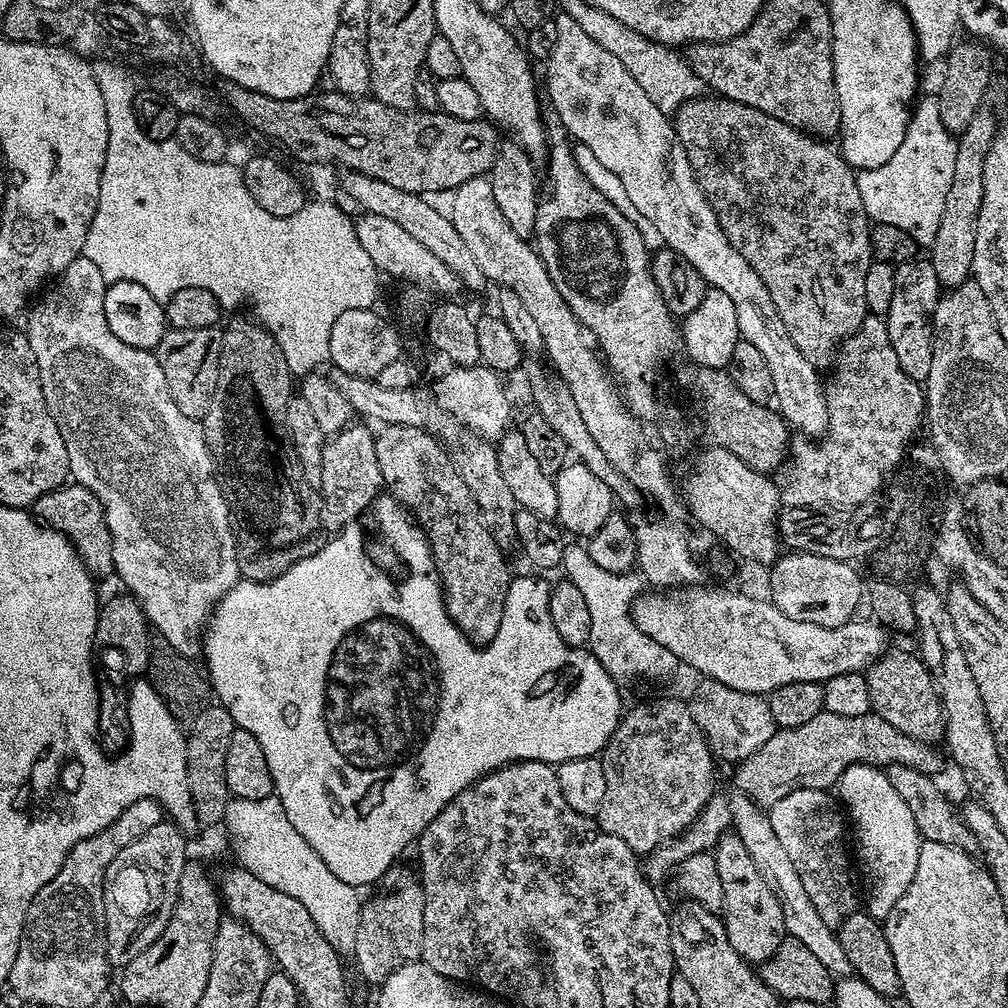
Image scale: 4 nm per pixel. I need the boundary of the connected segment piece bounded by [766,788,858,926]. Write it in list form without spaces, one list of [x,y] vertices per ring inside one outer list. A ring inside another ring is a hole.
[[[823,788],[794,790],[786,794],[786,798],[778,798],[778,802],[774,802],[766,813],[783,849],[790,854],[790,859],[798,870],[802,886],[806,886],[806,894],[810,894],[814,902],[814,910],[818,910],[822,922],[839,926],[849,914],[857,911],[858,884],[854,879],[849,845],[848,848],[844,845],[846,820],[833,793]]]

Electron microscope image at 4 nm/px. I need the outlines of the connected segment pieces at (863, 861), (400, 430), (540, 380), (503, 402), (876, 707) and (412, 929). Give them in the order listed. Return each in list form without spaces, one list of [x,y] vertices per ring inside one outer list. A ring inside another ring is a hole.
[[[875,764],[850,766],[840,776],[838,791],[839,803],[850,821],[851,835],[852,832],[856,835],[854,860],[862,884],[864,879],[863,895],[864,892],[868,895],[866,910],[874,919],[883,922],[890,910],[894,910],[898,898],[906,894],[906,886],[910,886],[914,870],[918,870],[918,850],[922,843],[920,831],[914,826],[906,802],[902,802],[898,790],[894,790],[883,767]]]
[[[389,424],[379,431],[375,433],[378,470],[382,470],[385,485],[390,486],[390,494],[397,504],[410,513],[428,540],[444,589],[444,605],[450,618],[460,627],[470,643],[477,646],[489,644],[494,634],[498,634],[504,603],[508,600],[510,573],[508,564],[504,561],[505,549],[500,548],[498,542],[494,542],[492,532],[484,525],[484,519],[480,517],[480,511],[474,502],[474,494],[470,494],[470,486],[462,482],[450,452],[448,456],[447,450],[428,433],[427,427]]]
[[[528,362],[525,363],[524,371],[526,370],[526,378],[530,386],[532,400],[535,404],[533,405],[535,411],[542,414],[546,418],[546,422],[549,422],[550,426],[561,435],[562,440],[567,444],[569,453],[579,463],[586,465],[587,469],[592,474],[597,475],[606,486],[610,487],[613,499],[619,505],[621,503],[630,510],[636,510],[641,505],[644,506],[646,501],[638,488],[624,474],[618,474],[614,470],[614,466],[611,466],[609,459],[606,458],[606,454],[603,453],[602,449],[594,441],[569,388],[561,380],[554,380],[552,382],[548,376],[549,369],[546,366],[545,369],[538,362]]]
[[[485,366],[475,368],[447,369],[449,372],[440,380],[440,393],[436,398],[440,408],[449,412],[460,424],[465,424],[477,437],[489,442],[499,441],[509,431],[512,420],[512,404],[508,401],[508,392],[500,382],[501,377]]]
[[[891,652],[881,656],[875,664],[869,664],[866,669],[872,712],[910,738],[923,744],[939,745],[945,739],[945,715],[930,670],[919,655]]]
[[[419,882],[400,884],[393,892],[384,892],[361,907],[358,938],[351,955],[356,959],[356,966],[361,974],[373,986],[379,985],[403,964],[421,959],[424,950],[425,910],[424,887]]]

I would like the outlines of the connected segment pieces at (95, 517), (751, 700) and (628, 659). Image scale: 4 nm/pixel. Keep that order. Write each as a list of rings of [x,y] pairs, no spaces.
[[[69,482],[61,488],[50,490],[42,494],[42,498],[35,500],[30,509],[33,516],[44,525],[60,532],[76,548],[86,570],[93,577],[112,576],[114,572],[114,546],[112,535],[106,526],[104,507],[94,498],[90,490],[83,488],[81,484]]]
[[[707,678],[692,692],[692,700],[687,701],[694,722],[700,727],[700,733],[708,742],[717,757],[724,760],[742,762],[750,754],[754,754],[778,730],[774,722],[774,714],[770,710],[764,696],[755,696],[749,692],[739,692],[717,680]]]
[[[572,543],[564,550],[563,575],[572,580],[574,586],[578,586],[578,590],[582,590],[582,595],[586,598],[586,607],[590,609],[590,638],[587,647],[592,655],[596,656],[606,671],[620,682],[626,682],[628,672],[638,674],[641,678],[646,674],[654,674],[654,682],[663,681],[665,677],[650,670],[671,670],[675,673],[678,661],[670,660],[668,664],[666,654],[670,654],[670,650],[666,650],[666,646],[658,646],[654,638],[642,634],[642,630],[638,630],[638,626],[632,620],[632,604],[646,588],[643,574],[638,570],[622,574],[602,570],[602,566],[597,566],[590,559],[587,547],[583,543]]]

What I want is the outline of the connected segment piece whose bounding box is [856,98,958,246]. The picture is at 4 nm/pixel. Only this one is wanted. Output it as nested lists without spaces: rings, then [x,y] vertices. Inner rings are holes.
[[[939,99],[915,101],[908,118],[906,138],[902,138],[902,146],[894,150],[894,158],[877,168],[862,168],[856,172],[858,194],[862,194],[862,206],[866,210],[869,221],[877,224],[899,226],[914,238],[918,246],[931,246],[934,234],[938,234],[938,226],[942,223],[942,210],[946,207],[946,194],[950,191],[950,181],[954,179],[954,158],[958,158],[957,137],[946,126],[942,126]]]

